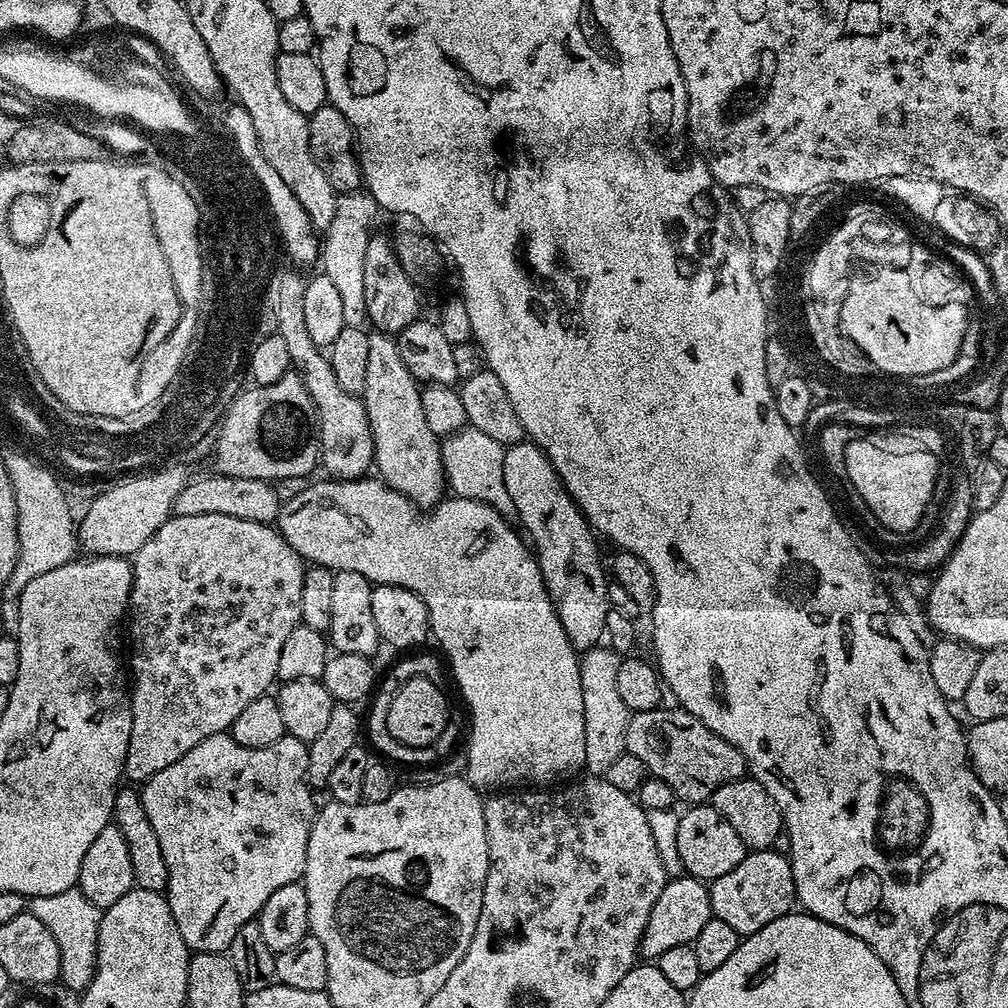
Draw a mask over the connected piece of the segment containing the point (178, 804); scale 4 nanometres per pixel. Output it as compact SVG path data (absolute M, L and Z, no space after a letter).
M219 732L198 742L194 750L182 754L182 758L178 758L178 762L173 762L171 766L166 766L166 770L158 770L158 774L143 781L139 789L140 801L146 812L146 818L150 820L150 826L154 828L154 834L158 836L158 846L162 846L162 858L166 860L168 875L166 899L170 906L170 914L174 914L178 934L182 934L189 950L224 952L232 945L234 934L238 934L238 930L244 924L253 923L259 917L262 906L266 906L266 898L270 898L274 890L279 890L287 884L295 884L303 877L308 839L314 819L312 791L314 788L308 779L308 744L287 734L278 738L274 746L266 746L262 750L250 750L250 746L238 746L238 742L234 742L234 738L228 732Z

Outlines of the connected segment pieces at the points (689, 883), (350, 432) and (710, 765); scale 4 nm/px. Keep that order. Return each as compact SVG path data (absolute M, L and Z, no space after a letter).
M687 874L669 879L664 885L662 894L658 894L658 902L654 902L654 910L650 910L646 930L640 939L639 955L645 961L654 962L665 950L683 944L692 945L698 934L702 934L706 922L710 922L713 918L708 884L705 881L695 880Z
M275 267L271 274L271 287L276 295L272 306L277 319L276 332L286 342L286 351L292 359L292 368L302 378L306 390L316 407L318 421L318 439L320 441L320 464L327 475L342 480L354 480L365 475L367 468L374 464L372 451L372 431L368 425L368 415L364 409L364 401L360 396L351 396L342 386L338 386L338 378L334 378L334 370L330 366L327 355L321 345L310 338L306 330L304 309L305 286L307 281L301 277L297 269Z
M679 706L671 707L631 713L626 726L625 752L642 758L649 773L662 778L670 786L673 797L677 801L685 800L683 803L688 806L711 801L714 790L726 786L726 782L745 779L748 761L734 745L714 734L694 714Z

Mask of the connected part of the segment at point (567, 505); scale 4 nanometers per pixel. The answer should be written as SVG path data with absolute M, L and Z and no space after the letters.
M537 444L507 445L502 478L506 478L506 490L510 494L510 502L514 502L515 519L521 520L525 528L523 531L536 539L534 555L540 563L552 605L556 607L558 618L566 630L566 638L570 638L577 650L599 645L605 639L610 580L606 575L605 561L604 564L600 561L597 533L558 478L550 458L546 458Z

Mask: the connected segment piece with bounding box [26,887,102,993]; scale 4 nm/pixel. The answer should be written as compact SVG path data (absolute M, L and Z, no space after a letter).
M79 887L66 890L62 894L49 896L33 896L27 901L26 910L54 934L54 942L58 942L60 955L59 983L71 992L83 993L96 973L96 943L100 929L102 910L94 906L83 894Z

